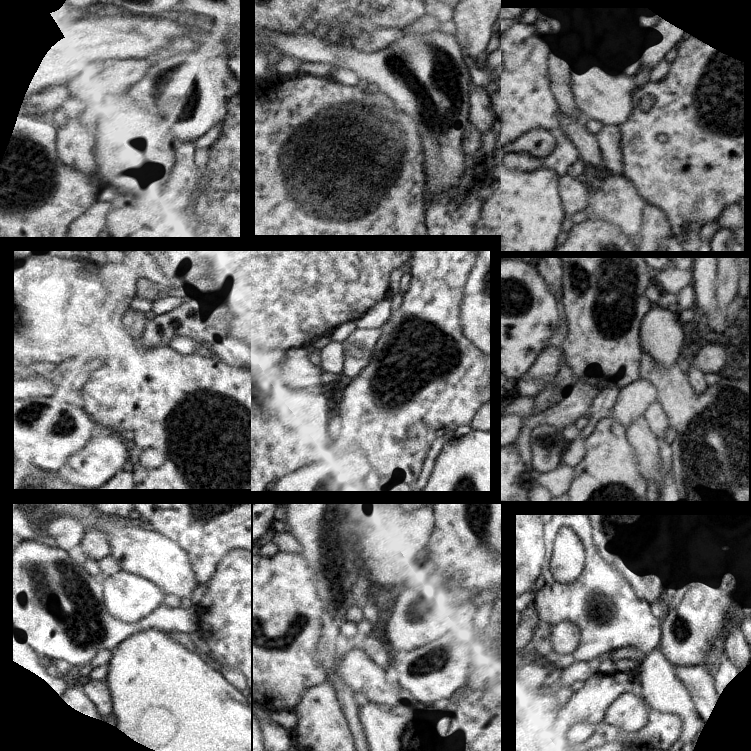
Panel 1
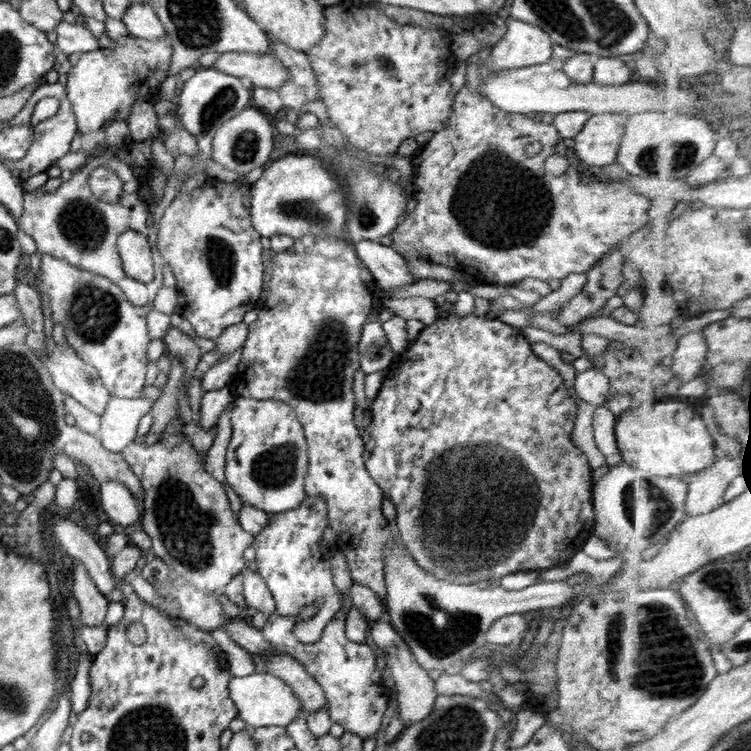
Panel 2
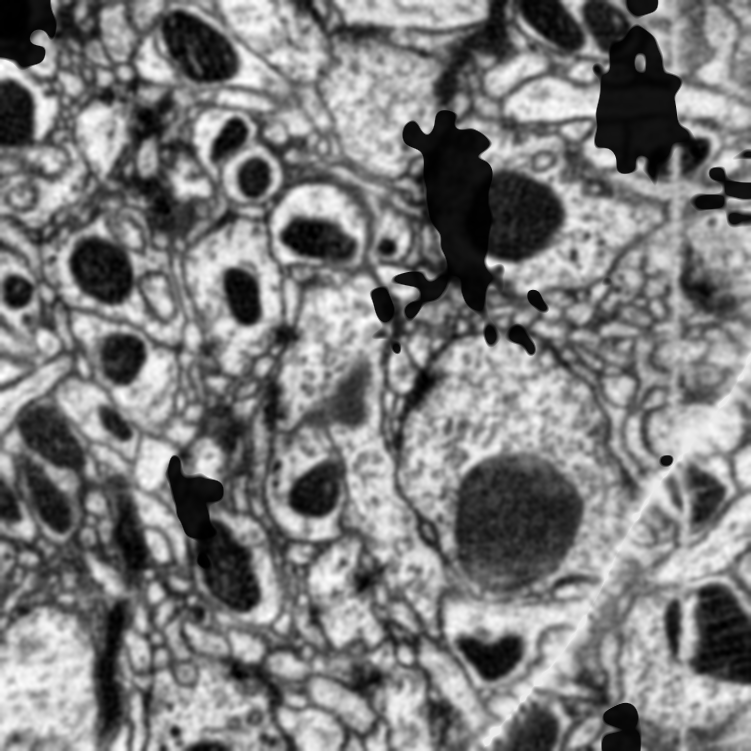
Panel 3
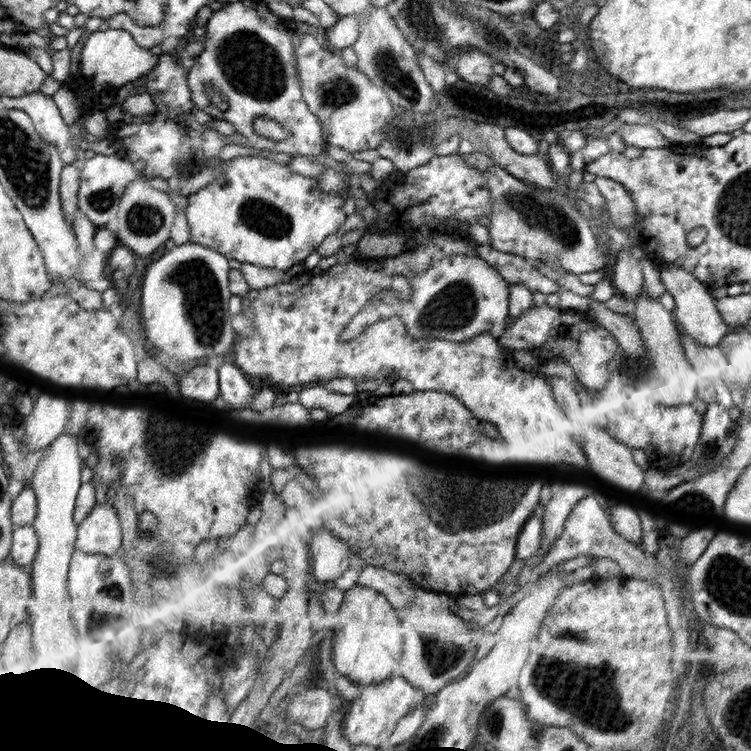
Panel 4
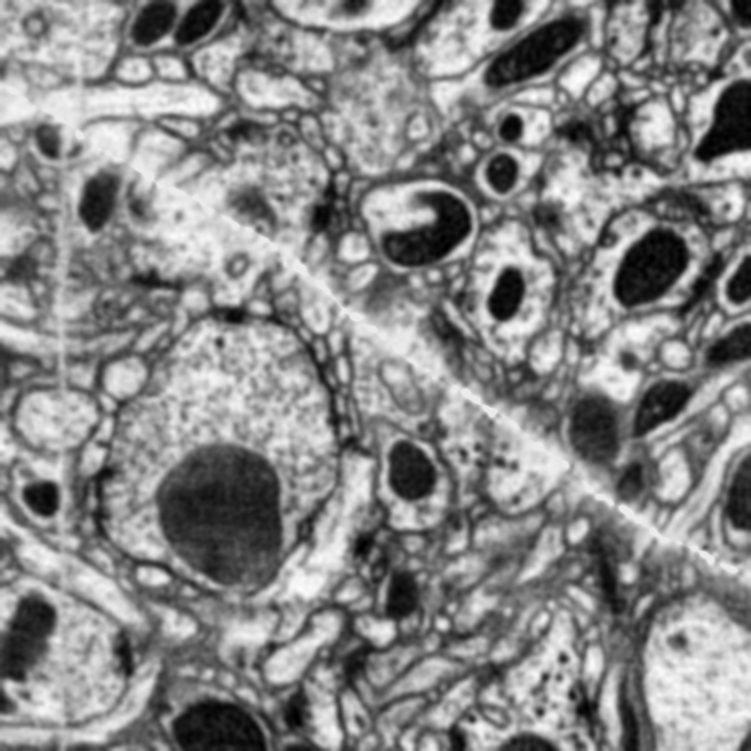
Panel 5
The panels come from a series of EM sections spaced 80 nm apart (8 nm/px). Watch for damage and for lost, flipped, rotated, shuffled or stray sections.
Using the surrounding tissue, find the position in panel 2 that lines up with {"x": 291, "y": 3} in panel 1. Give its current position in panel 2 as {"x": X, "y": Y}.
{"x": 588, "y": 627}

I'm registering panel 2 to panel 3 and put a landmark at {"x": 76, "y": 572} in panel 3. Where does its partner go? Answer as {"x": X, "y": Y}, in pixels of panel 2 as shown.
{"x": 36, "y": 524}

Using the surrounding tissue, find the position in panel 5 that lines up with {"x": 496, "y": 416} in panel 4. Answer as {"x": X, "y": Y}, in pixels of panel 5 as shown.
{"x": 318, "y": 529}

